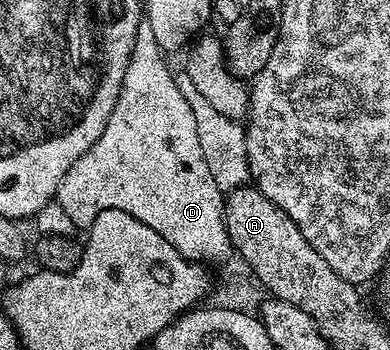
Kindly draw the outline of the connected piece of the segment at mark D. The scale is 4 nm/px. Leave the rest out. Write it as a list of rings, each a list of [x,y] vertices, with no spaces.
[[[146,20],[141,21],[138,32],[134,36],[134,48],[130,52],[130,60],[126,64],[126,76],[122,80],[122,88],[118,92],[114,112],[110,112],[110,120],[106,124],[102,136],[98,136],[98,140],[94,140],[90,149],[82,156],[78,156],[78,160],[74,160],[74,164],[70,164],[70,172],[66,172],[66,176],[62,176],[62,184],[58,184],[56,189],[55,201],[60,202],[62,209],[78,228],[91,226],[98,212],[121,210],[138,220],[142,220],[142,224],[154,228],[154,232],[158,232],[158,236],[162,236],[162,240],[169,242],[188,261],[201,264],[209,264],[208,262],[220,264],[233,253],[232,241],[224,223],[225,195],[222,192],[249,185],[252,176],[248,163],[248,153],[246,152],[246,140],[244,139],[245,127],[237,119],[222,116],[222,112],[218,112],[218,108],[214,108],[214,104],[210,104],[210,100],[206,100],[206,96],[202,96],[202,92],[198,92],[197,86],[191,82],[188,73],[180,72],[180,75],[175,78],[168,71],[168,62],[164,58],[167,58],[165,51],[160,49],[158,40],[154,40],[154,31],[150,29],[150,24]]]

